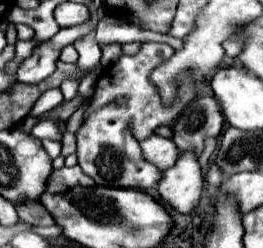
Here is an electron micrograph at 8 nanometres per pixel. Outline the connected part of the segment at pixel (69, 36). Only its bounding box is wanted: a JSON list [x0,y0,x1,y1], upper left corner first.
[16,22,95,84]

